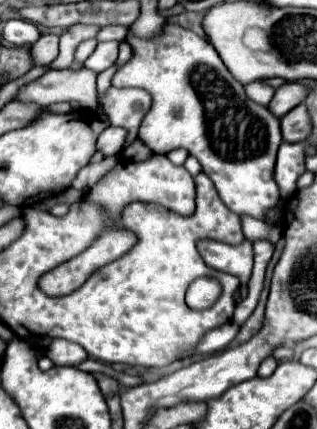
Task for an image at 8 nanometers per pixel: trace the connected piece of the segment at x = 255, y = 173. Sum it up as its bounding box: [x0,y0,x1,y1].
[112,24,282,222]

